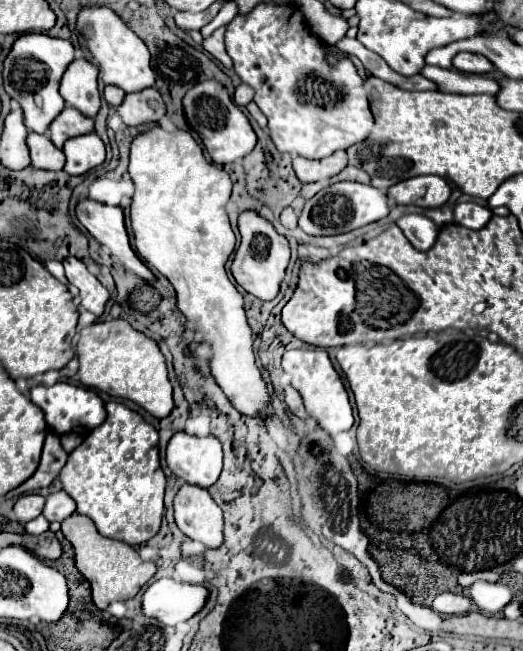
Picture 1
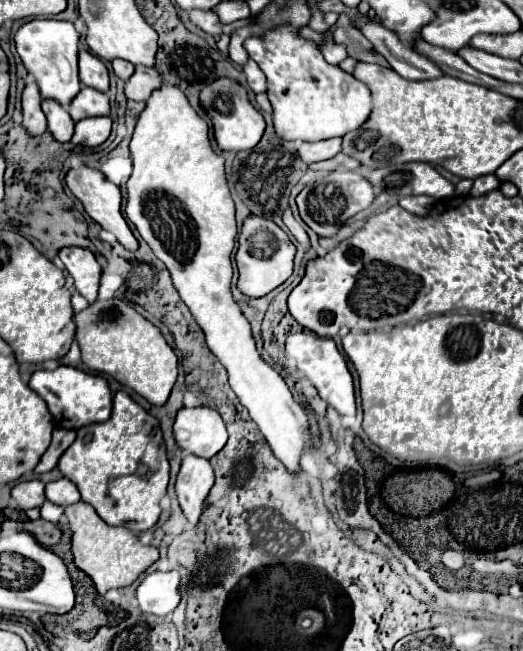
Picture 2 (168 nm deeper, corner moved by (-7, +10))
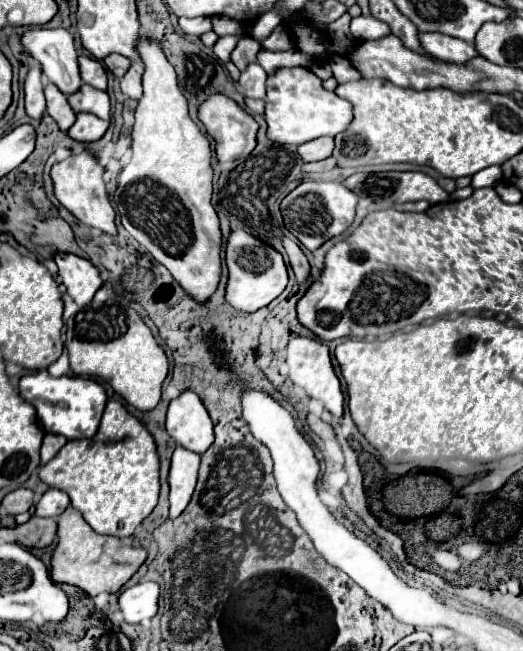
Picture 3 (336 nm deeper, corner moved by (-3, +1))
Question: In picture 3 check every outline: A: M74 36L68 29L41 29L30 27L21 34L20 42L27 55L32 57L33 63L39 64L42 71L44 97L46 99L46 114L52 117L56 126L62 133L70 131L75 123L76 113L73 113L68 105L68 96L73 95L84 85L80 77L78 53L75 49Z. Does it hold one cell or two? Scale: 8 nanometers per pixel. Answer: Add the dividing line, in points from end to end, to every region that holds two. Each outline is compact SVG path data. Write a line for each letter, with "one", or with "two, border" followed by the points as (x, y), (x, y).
A: two, border (45, 84), (51, 82), (60, 92), (67, 96)

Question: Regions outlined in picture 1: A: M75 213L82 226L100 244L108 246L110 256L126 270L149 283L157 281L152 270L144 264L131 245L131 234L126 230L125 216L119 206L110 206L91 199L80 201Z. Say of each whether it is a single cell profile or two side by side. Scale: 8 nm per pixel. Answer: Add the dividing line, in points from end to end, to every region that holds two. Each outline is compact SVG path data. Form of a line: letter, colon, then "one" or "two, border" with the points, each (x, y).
A: one

